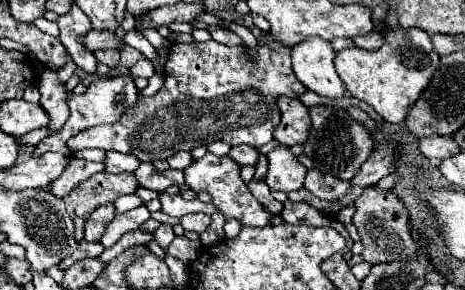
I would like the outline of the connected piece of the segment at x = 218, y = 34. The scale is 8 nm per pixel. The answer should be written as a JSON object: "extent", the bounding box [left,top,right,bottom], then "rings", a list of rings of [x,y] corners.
{"extent":[209,27,243,45],"rings":[[[209,27],[209,33],[211,33],[211,39],[215,39],[219,43],[225,43],[225,45],[243,45],[243,39],[237,37],[235,33],[231,33],[231,31]]]}

